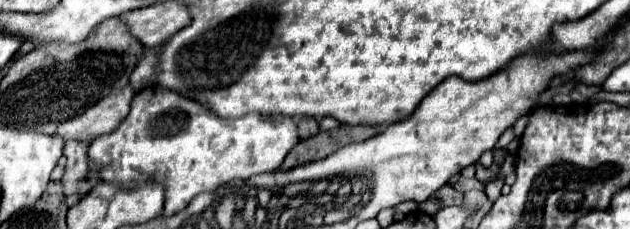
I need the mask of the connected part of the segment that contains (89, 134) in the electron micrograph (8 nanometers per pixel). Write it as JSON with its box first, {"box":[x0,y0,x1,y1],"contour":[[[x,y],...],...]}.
{"box":[55,85,135,141],"contour":[[[127,85],[119,91],[111,91],[97,105],[89,107],[83,115],[61,123],[55,133],[59,137],[63,137],[65,141],[69,141],[69,139],[91,141],[99,135],[111,133],[115,127],[119,127],[119,123],[131,111],[133,95],[135,95],[135,89],[131,85]]]}

